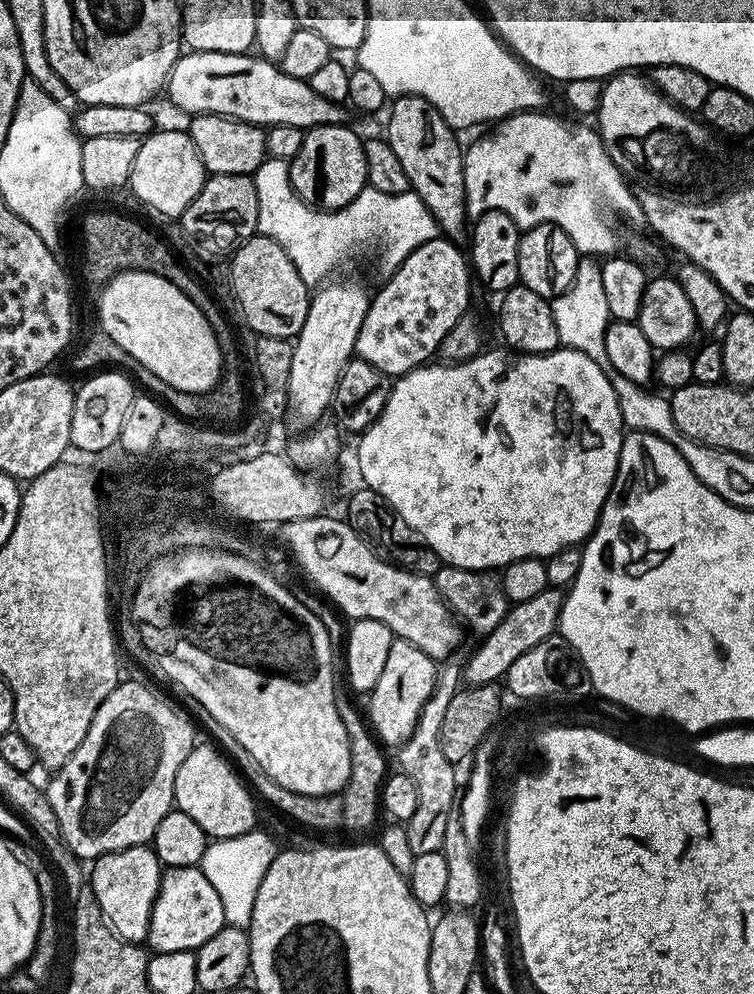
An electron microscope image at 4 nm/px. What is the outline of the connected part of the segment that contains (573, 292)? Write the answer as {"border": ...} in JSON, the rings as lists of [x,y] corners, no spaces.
{"border":[[[588,258],[581,259],[574,282],[566,292],[551,301],[551,306],[560,344],[586,354],[602,366],[607,365],[604,332],[609,326],[610,317],[606,306],[606,293],[602,290],[600,264]]]}

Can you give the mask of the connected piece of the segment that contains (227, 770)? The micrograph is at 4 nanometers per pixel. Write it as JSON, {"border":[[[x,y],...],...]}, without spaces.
{"border":[[[197,743],[190,750],[190,754],[186,754],[186,762],[182,762],[182,766],[178,766],[178,774],[174,778],[175,807],[181,812],[190,814],[190,818],[194,818],[194,822],[198,822],[198,826],[202,826],[202,830],[209,838],[225,840],[253,831],[257,827],[256,804],[252,801],[253,793],[250,791],[249,785],[241,779],[237,769],[229,763],[219,747],[208,744]]]}

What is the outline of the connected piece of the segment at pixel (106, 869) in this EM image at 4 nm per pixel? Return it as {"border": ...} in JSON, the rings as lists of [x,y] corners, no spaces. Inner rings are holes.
{"border":[[[139,844],[126,850],[111,852],[105,856],[100,856],[91,865],[90,883],[94,890],[94,898],[98,898],[98,906],[102,910],[105,920],[108,921],[114,932],[124,940],[129,940],[131,944],[140,944],[148,939],[148,923],[152,906],[156,901],[156,894],[160,889],[160,878],[162,875],[162,865],[156,853],[152,851],[148,844]]]}

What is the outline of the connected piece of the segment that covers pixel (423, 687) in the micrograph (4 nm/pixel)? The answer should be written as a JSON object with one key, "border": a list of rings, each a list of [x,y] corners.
{"border":[[[399,638],[393,639],[390,654],[386,654],[386,666],[382,666],[382,675],[378,677],[378,682],[367,697],[368,712],[366,708],[371,731],[385,745],[399,746],[408,740],[420,717],[422,706],[426,704],[434,690],[437,671],[437,661],[422,654],[418,646]]]}

